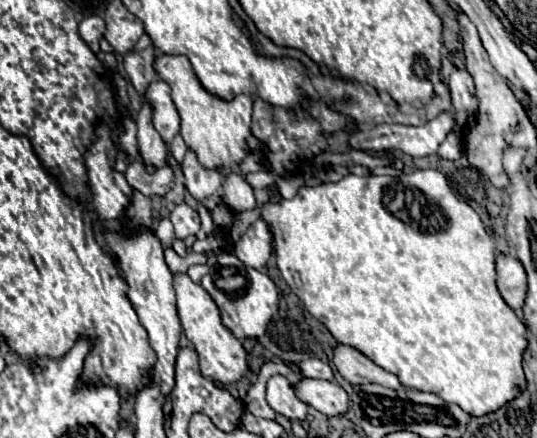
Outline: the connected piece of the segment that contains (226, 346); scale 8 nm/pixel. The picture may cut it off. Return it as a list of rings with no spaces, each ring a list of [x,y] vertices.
[[[175,274],[173,288],[177,294],[177,310],[179,310],[181,326],[185,330],[185,336],[191,340],[191,344],[199,354],[201,374],[223,386],[239,382],[247,374],[247,354],[241,346],[241,340],[233,338],[233,334],[225,330],[217,304],[211,300],[205,288],[201,284],[195,284],[187,274]]]

